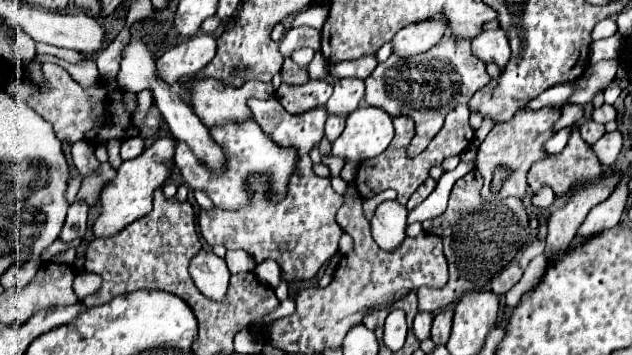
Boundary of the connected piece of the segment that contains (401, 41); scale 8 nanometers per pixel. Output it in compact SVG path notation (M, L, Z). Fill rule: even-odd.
M429 17L423 23L411 23L393 37L393 51L401 57L411 57L429 51L445 33L447 17Z

